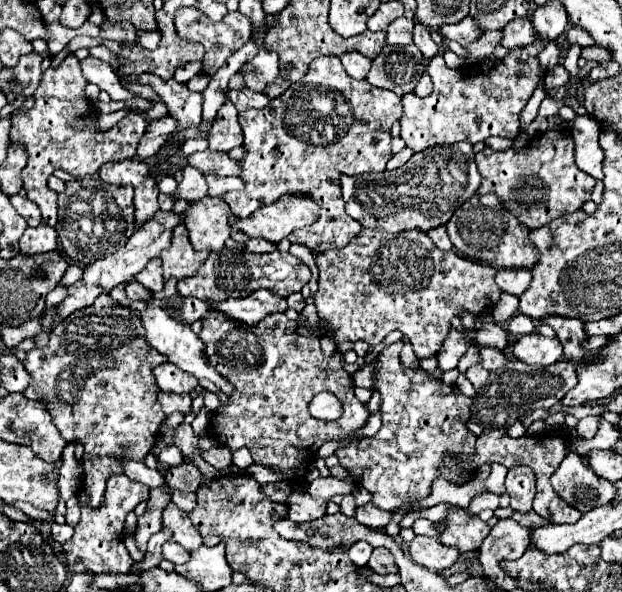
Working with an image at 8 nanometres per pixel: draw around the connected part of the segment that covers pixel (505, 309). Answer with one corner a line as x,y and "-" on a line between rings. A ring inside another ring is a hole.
503,292
503,294
501,294
501,302
495,304
493,320
495,320
497,324
505,324
509,318
513,318
513,316
519,312
517,306
519,306
519,298

